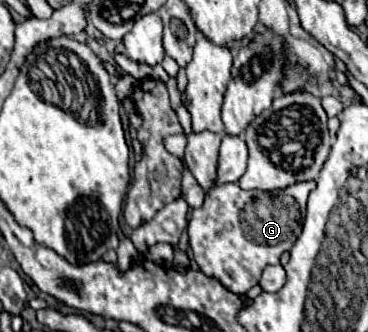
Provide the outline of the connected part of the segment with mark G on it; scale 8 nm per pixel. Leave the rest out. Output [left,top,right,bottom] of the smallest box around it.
[188,182,316,294]

